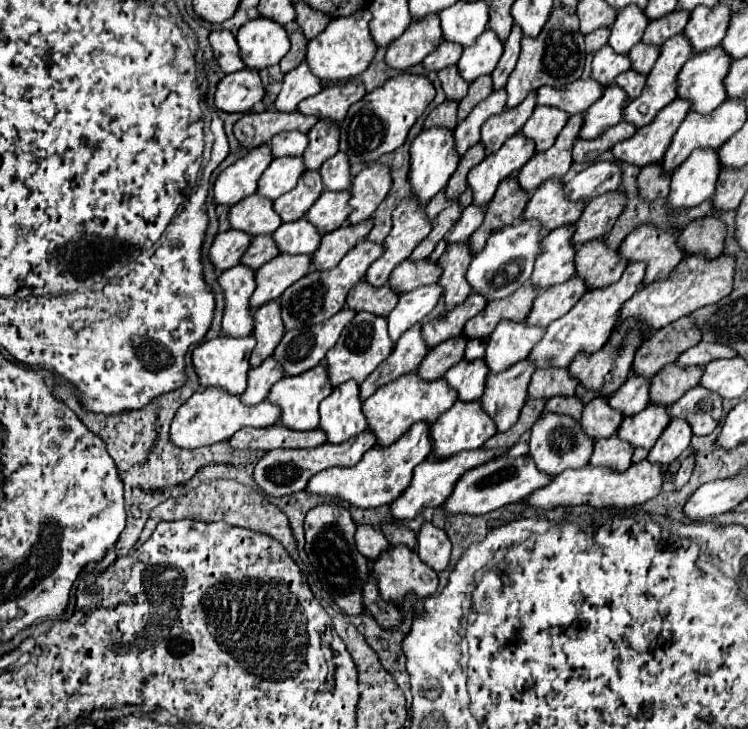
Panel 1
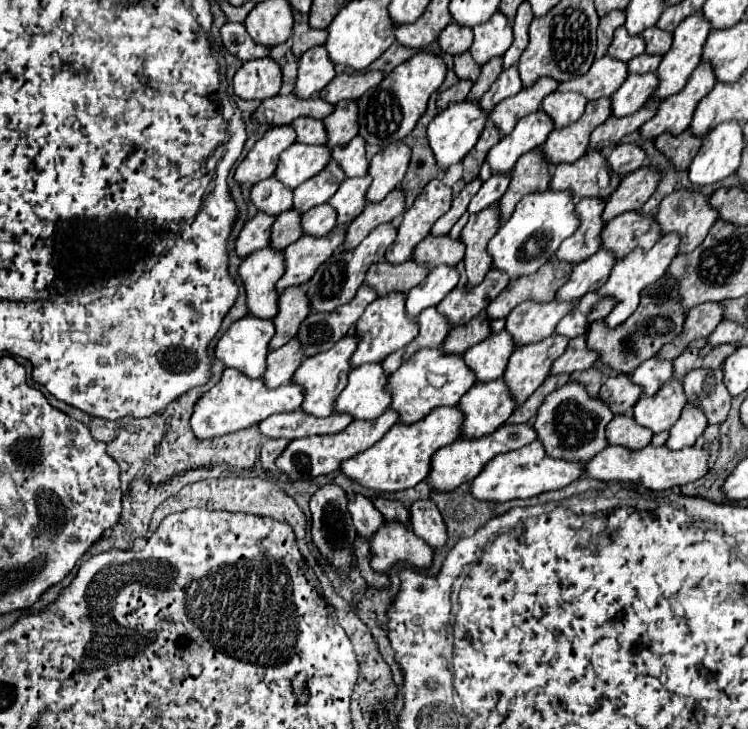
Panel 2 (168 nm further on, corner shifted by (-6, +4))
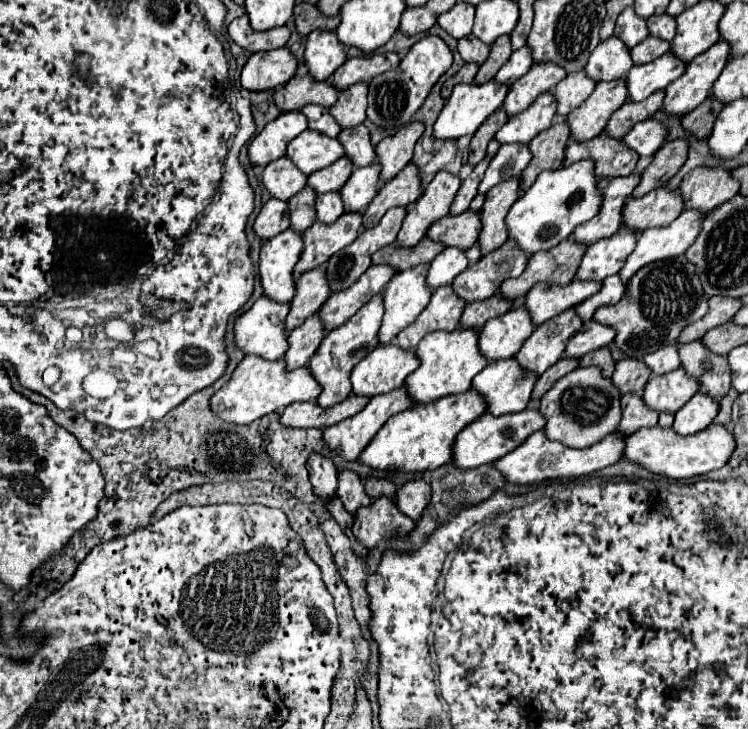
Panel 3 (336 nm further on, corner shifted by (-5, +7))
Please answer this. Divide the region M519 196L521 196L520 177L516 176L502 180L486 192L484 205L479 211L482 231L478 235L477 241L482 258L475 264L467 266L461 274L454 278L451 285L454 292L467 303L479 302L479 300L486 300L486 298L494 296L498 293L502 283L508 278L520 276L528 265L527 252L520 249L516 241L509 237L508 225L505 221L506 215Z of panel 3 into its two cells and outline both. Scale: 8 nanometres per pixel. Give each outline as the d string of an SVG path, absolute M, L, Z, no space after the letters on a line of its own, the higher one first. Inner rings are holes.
M516 176L502 180L486 192L484 205L479 211L482 231L477 241L482 255L492 252L509 238L505 218L519 196L521 196L520 177Z
M509 237L501 246L492 250L492 252L482 255L482 258L475 264L467 266L461 274L458 274L452 281L452 289L467 303L486 300L486 298L497 294L501 284L508 278L520 276L526 269L528 261L527 252L520 249L516 241Z

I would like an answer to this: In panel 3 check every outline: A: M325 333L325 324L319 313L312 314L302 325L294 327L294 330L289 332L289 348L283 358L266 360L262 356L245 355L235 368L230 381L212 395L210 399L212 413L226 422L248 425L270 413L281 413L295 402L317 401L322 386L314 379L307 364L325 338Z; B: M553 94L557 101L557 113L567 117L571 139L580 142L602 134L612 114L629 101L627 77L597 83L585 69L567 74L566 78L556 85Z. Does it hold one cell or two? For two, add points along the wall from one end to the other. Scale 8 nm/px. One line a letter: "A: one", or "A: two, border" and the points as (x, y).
A: two, border (283, 358), (289, 369), (303, 365), (306, 366)
B: two, border (597, 83), (593, 90), (566, 116)

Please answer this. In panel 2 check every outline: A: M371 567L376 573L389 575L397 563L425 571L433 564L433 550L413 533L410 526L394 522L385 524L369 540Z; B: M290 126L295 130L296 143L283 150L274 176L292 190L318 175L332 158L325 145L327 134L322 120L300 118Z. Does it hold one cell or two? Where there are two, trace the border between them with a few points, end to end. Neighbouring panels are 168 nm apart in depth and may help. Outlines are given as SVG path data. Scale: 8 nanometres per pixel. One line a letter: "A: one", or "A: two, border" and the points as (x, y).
A: one
B: two, border (296, 142), (310, 144), (324, 145)

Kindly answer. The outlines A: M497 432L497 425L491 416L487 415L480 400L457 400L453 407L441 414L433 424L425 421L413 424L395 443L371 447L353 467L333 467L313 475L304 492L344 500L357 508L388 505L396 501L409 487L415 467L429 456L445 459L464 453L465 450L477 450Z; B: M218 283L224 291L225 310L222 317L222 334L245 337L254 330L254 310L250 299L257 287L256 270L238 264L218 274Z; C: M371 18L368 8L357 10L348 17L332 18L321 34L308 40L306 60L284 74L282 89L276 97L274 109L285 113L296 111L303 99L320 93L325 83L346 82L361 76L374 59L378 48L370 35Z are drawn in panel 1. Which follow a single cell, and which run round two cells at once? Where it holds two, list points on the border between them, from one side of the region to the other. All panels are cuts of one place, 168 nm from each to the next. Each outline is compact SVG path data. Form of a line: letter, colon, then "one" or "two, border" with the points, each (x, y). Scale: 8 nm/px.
A: two, border (430, 424), (430, 440), (431, 455)
B: one
C: two, border (306, 60), (305, 62), (309, 69), (324, 83)

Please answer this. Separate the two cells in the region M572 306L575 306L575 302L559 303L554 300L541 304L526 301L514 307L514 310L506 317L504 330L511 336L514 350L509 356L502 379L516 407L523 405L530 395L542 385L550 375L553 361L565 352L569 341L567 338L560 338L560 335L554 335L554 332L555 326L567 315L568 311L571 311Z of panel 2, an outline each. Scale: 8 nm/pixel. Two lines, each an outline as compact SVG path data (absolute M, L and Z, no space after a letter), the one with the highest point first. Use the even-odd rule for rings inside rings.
M523 302L509 312L504 330L511 336L514 348L543 341L554 334L555 326L571 311L572 306L575 302Z
M553 334L543 341L514 348L502 379L516 407L523 405L550 375L553 361L565 352L568 342Z

